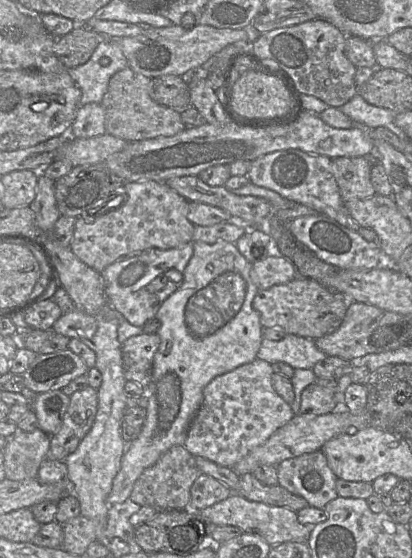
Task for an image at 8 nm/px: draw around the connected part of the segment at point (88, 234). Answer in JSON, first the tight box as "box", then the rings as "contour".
{"box":[69,180,195,273],"contour":[[[153,180],[124,182],[123,190],[127,194],[127,201],[121,208],[111,211],[93,222],[76,218],[75,230],[69,247],[86,265],[101,273],[108,265],[149,249],[172,249],[194,241],[195,225],[187,218],[189,201],[164,182]]]}

